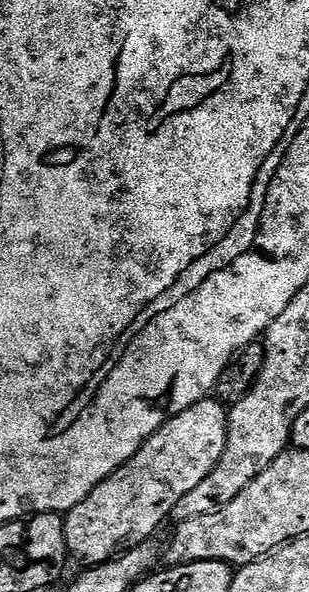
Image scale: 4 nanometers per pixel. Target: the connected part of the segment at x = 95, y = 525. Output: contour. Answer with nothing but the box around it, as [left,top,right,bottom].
[63,396,228,568]

